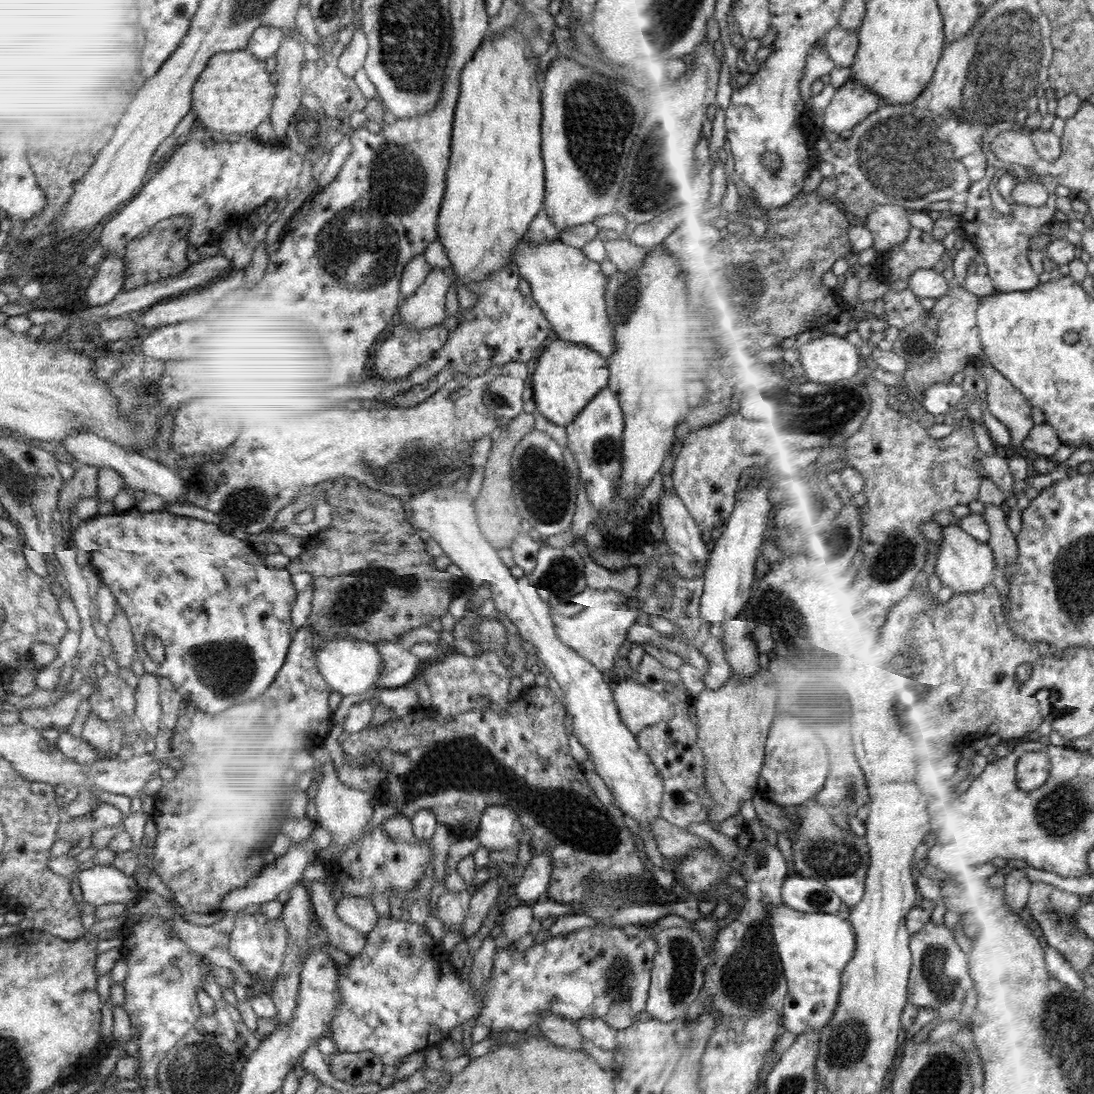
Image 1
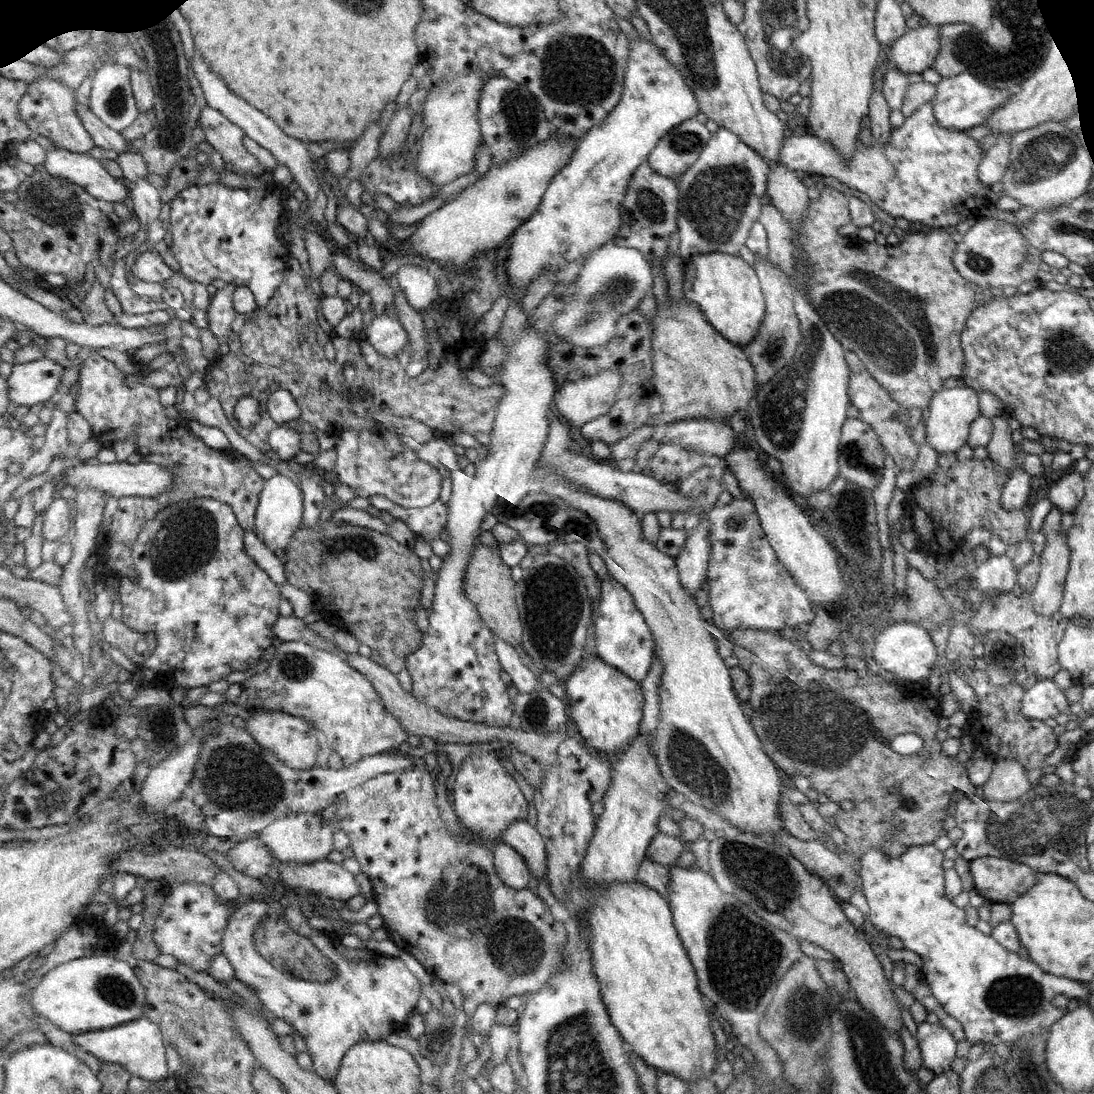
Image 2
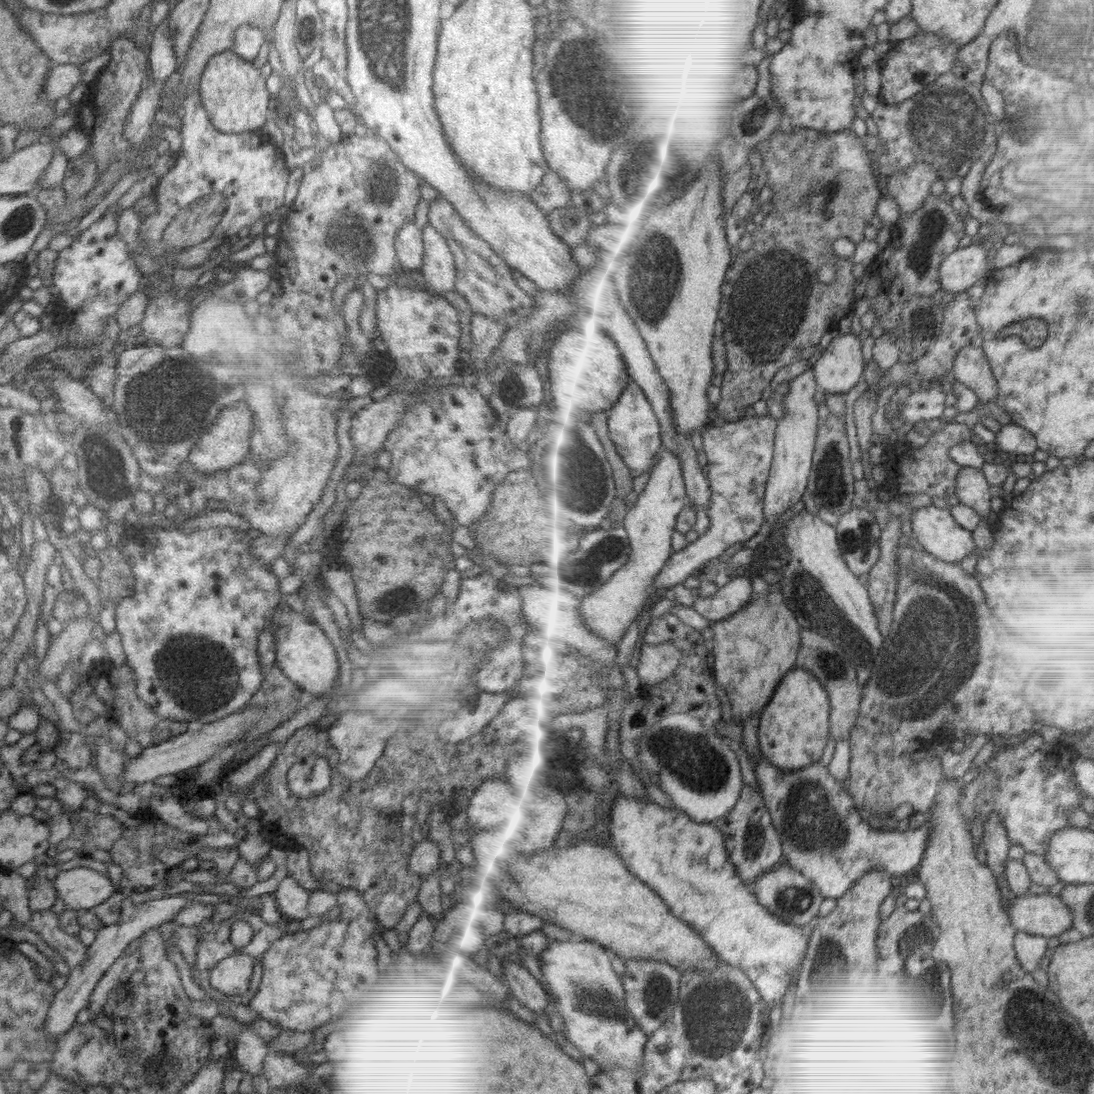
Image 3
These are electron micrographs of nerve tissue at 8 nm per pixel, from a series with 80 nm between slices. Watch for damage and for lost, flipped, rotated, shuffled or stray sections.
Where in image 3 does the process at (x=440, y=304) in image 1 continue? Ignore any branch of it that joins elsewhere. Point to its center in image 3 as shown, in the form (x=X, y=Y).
(x=439, y=276)

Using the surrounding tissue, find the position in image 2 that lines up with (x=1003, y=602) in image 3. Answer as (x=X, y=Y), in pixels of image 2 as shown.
(x=972, y=345)

